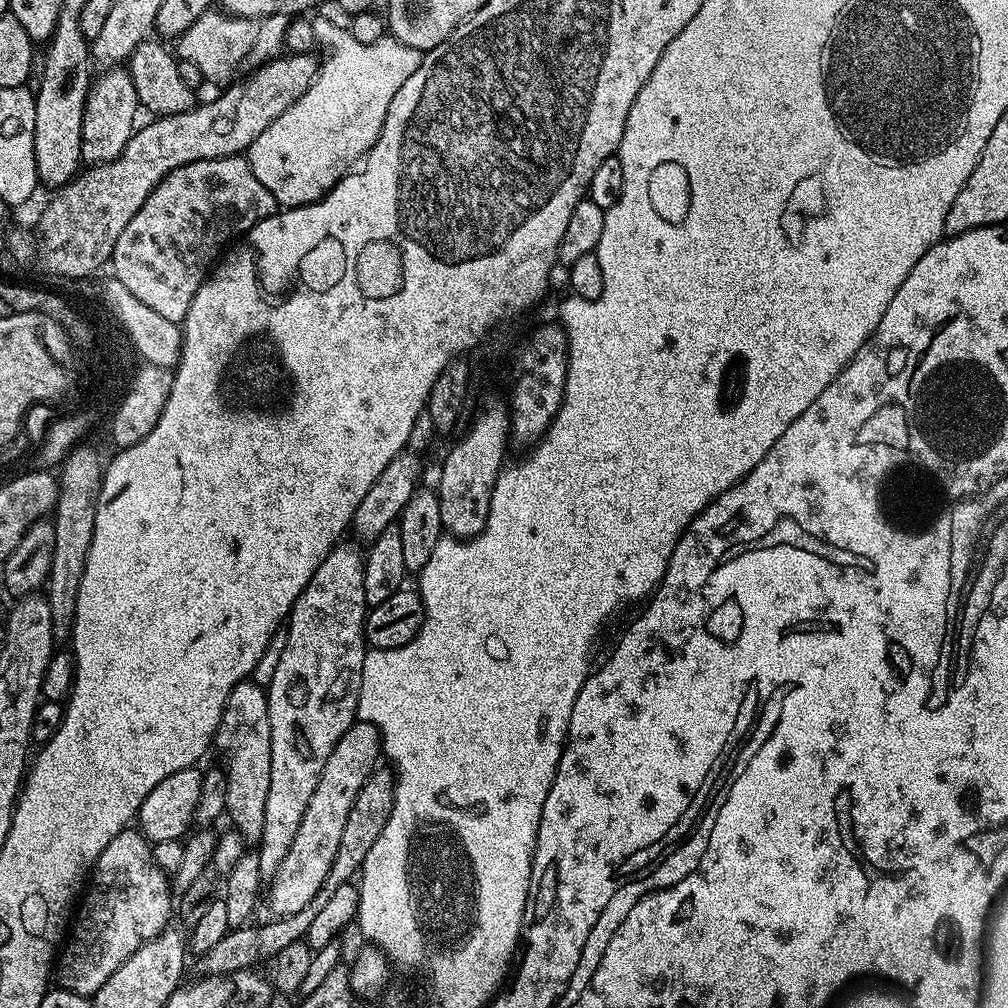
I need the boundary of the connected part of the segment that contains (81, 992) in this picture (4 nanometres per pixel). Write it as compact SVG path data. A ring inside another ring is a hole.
M136 830L118 833L114 842L98 854L98 862L75 909L66 943L54 968L55 979L60 979L59 987L79 996L95 996L102 982L130 954L169 927L171 916L174 916L174 893L170 876L155 864L149 841Z

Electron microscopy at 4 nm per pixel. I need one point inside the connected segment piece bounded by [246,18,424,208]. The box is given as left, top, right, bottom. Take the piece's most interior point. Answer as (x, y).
(305, 152)

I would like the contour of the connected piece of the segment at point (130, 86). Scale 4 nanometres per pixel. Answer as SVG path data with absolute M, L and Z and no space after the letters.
M112 66L101 72L104 73L97 80L95 77L91 81L88 100L84 103L80 159L88 166L105 164L118 158L118 154L122 154L126 142L130 142L137 127L136 112L138 113L140 108L140 99L134 90L134 82L123 67Z

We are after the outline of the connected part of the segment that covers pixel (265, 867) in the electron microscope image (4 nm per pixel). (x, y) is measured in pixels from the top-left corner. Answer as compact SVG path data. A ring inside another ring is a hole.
M341 542L332 548L294 602L286 621L288 637L272 668L272 681L266 684L270 718L270 794L266 794L266 814L258 841L260 878L264 882L271 882L274 874L278 874L278 866L282 866L298 834L302 814L306 814L306 806L310 806L310 798L314 798L326 758L330 758L334 746L338 746L338 738L358 720L356 711L366 651L364 619L370 606L364 593L364 556L355 548L357 545L352 544Z

